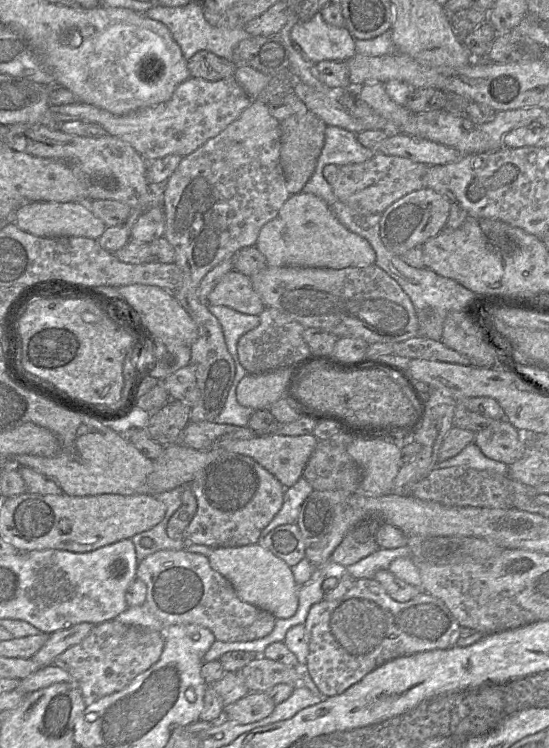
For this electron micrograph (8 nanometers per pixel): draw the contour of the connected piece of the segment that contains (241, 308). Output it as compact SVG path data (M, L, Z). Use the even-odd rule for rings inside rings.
M232 269L227 272L208 296L207 304L223 305L248 315L260 315L266 308L255 291L251 278Z

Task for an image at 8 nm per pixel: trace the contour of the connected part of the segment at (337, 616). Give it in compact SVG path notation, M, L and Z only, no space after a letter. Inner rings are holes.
M365 578L356 579L341 598L334 601L323 599L312 605L304 626L308 644L308 673L325 697L343 693L365 675L392 659L455 646L460 638L461 627L445 603L431 594L420 591L413 599L398 602L392 599L375 579Z

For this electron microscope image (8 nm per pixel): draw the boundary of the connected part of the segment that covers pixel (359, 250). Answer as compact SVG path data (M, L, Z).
M301 191L291 195L275 218L260 230L255 246L265 256L268 266L293 266L342 269L366 267L375 263L370 243L348 230L319 197Z

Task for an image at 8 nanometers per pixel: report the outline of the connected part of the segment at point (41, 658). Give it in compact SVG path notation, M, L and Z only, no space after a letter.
M84 622L49 634L46 643L31 659L40 667L52 665L56 656L80 643L93 627L93 624Z

